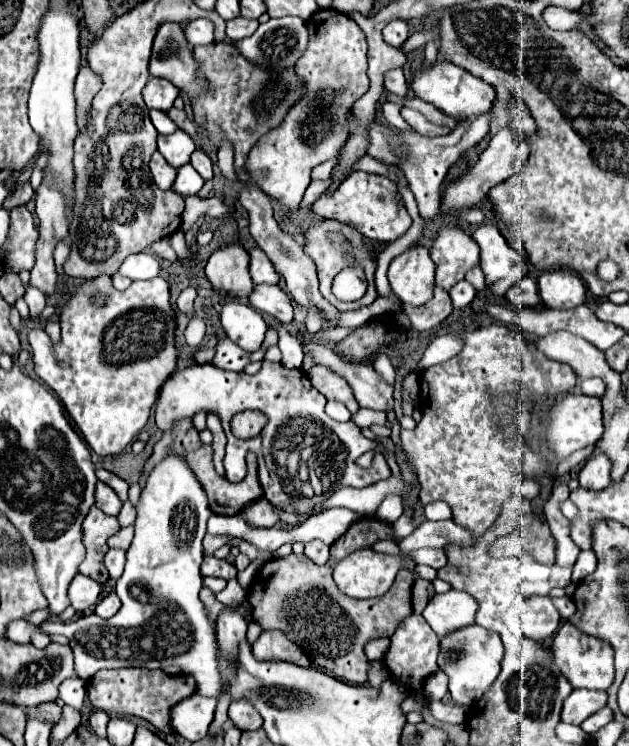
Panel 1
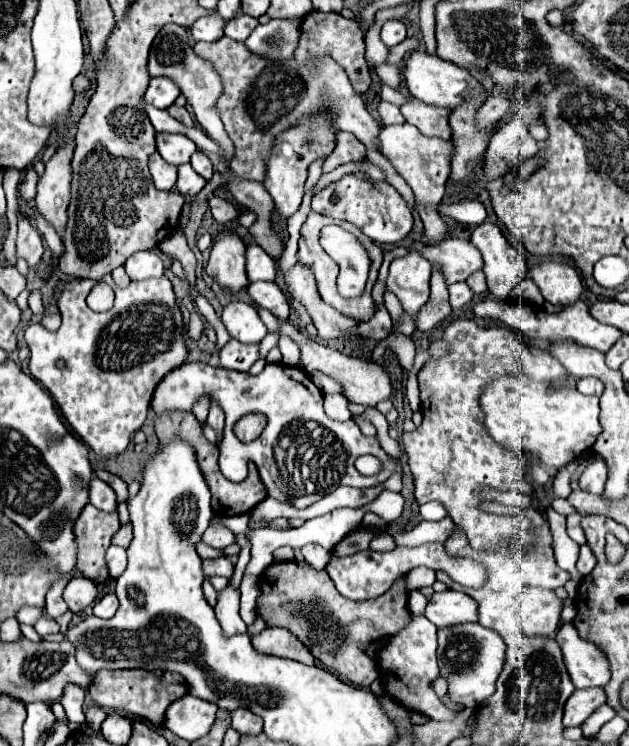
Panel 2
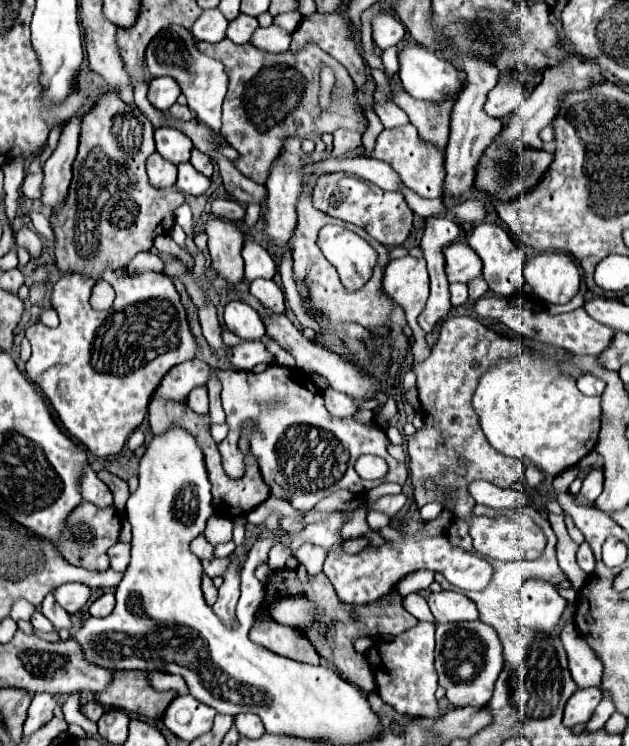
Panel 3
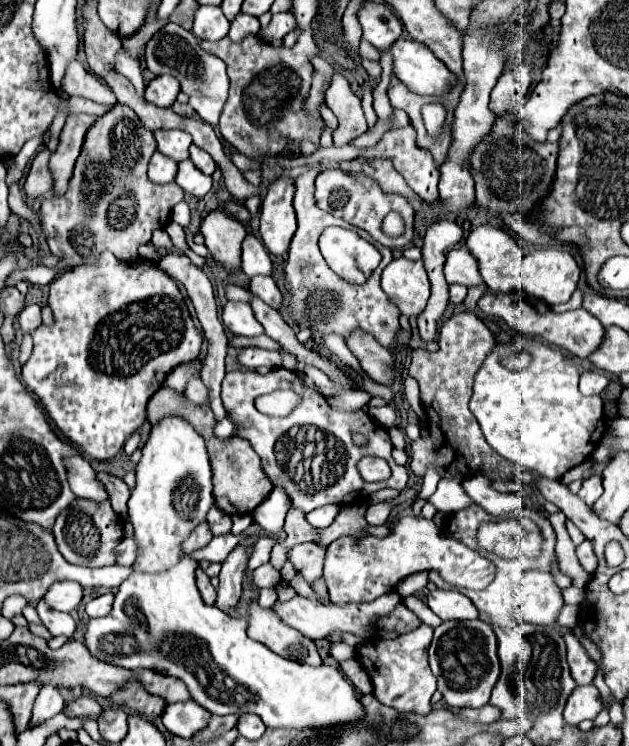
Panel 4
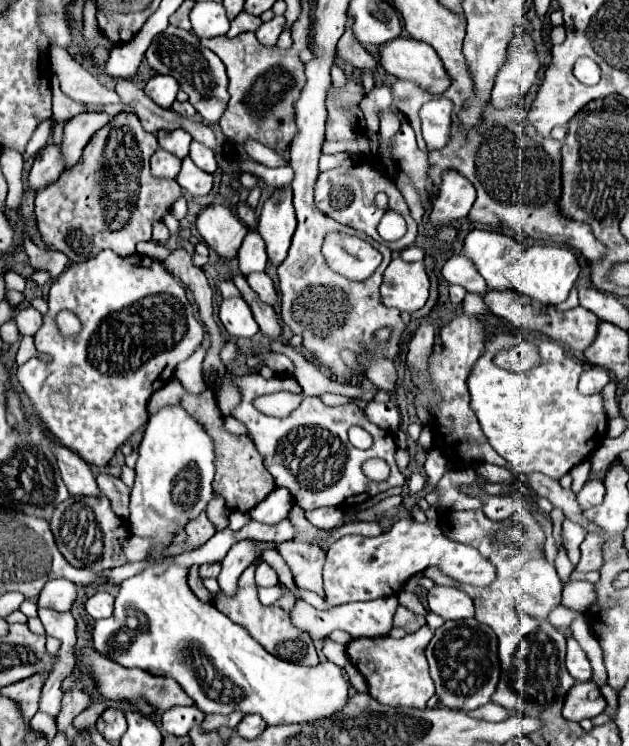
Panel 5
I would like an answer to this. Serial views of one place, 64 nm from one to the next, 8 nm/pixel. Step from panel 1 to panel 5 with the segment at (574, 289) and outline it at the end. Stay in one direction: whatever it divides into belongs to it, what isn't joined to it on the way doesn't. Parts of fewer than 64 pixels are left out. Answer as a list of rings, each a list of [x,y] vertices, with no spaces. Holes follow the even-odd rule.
[[[532,244],[524,250],[520,260],[514,264],[512,274],[514,274],[514,286],[518,292],[522,292],[534,300],[540,300],[542,304],[560,304],[568,298],[572,286],[576,284],[580,266],[578,266],[576,256],[564,246]]]

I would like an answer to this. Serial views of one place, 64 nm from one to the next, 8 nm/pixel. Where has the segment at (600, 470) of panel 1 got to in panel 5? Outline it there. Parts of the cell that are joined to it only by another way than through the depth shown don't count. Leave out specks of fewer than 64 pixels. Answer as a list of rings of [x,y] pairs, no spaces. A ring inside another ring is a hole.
[[[590,478],[576,496],[578,496],[580,506],[582,506],[584,510],[588,510],[588,508],[598,506],[598,504],[604,500],[604,492],[606,492],[606,488],[604,488],[602,480],[600,480],[600,478]]]

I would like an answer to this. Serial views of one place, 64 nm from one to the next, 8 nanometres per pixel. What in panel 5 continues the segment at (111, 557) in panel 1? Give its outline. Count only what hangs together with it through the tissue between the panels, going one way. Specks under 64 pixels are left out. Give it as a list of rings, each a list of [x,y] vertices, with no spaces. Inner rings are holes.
[[[130,536],[124,542],[124,556],[128,562],[138,562],[144,560],[148,556],[152,548],[152,542],[148,538],[140,538],[140,536]]]

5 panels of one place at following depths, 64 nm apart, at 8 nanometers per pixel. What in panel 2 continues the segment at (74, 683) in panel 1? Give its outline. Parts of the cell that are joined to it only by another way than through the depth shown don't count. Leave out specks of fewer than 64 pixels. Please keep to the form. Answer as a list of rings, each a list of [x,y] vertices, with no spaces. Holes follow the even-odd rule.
[[[66,684],[60,702],[62,702],[62,706],[64,706],[64,710],[66,710],[70,722],[84,724],[84,712],[82,712],[84,694],[86,694],[86,690],[80,688],[78,684]]]

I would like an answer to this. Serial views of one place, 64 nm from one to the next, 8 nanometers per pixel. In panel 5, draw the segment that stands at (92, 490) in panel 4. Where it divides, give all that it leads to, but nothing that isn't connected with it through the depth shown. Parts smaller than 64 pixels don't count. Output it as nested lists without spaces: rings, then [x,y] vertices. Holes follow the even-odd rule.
[[[66,446],[54,448],[62,478],[72,496],[102,496],[88,462],[84,462],[76,452]]]

